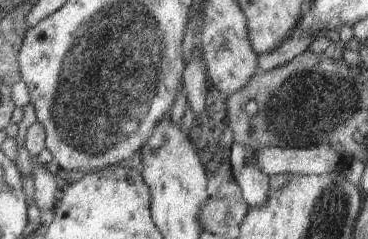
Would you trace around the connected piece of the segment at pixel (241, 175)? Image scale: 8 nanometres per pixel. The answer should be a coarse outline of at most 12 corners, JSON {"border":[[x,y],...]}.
{"border":[[248,152],[237,182],[250,207],[265,205],[270,178]]}

